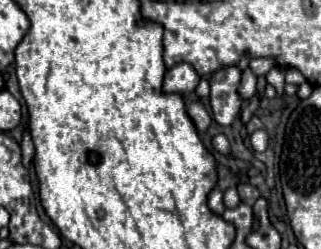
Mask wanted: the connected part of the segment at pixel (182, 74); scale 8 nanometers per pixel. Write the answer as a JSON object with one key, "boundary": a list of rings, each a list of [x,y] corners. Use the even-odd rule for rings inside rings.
{"boundary":[[[180,63],[166,71],[162,87],[164,87],[164,93],[178,93],[178,95],[186,97],[188,93],[192,93],[196,89],[198,81],[200,81],[200,77],[194,71],[194,67],[188,63]]]}

